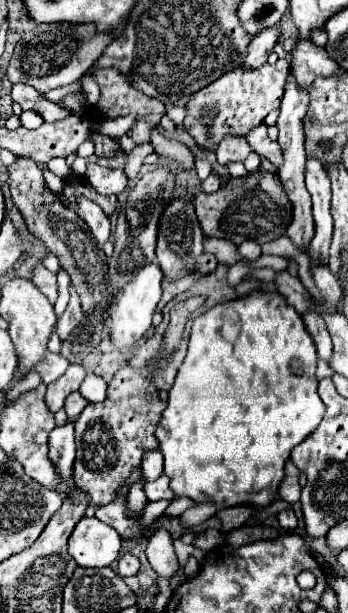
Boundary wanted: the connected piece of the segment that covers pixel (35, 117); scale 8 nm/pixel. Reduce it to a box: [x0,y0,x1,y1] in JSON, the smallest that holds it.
[20,111,44,129]

